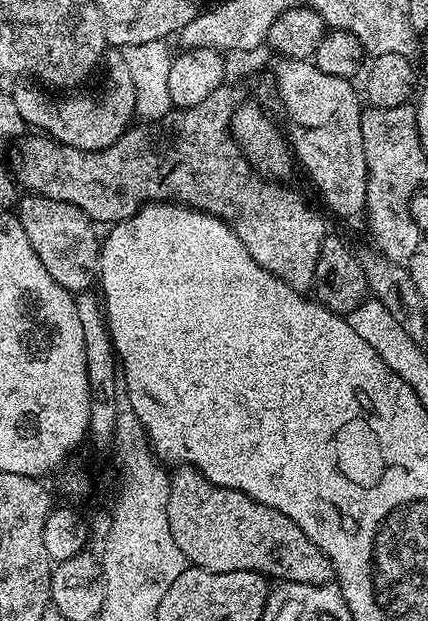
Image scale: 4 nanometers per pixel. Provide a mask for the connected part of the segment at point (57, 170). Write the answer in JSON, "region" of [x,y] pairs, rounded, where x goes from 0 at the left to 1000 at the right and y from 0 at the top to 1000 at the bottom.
{"region":[[[474,171],[432,174],[393,185],[379,196],[353,196],[334,203],[343,206],[308,205],[262,238],[234,245],[192,245],[171,235],[152,235],[136,225],[121,225],[107,216],[65,217],[42,233],[42,295],[56,304],[63,301],[65,311],[185,333],[231,364],[266,364],[285,354],[304,354],[336,329],[355,325],[407,325],[451,335],[458,341],[505,348],[535,362],[544,377],[563,383],[563,390],[572,390],[572,403],[582,403],[600,428],[629,435],[629,441],[666,454],[666,461],[675,461],[687,470],[724,472],[736,461],[750,390],[759,390],[769,377],[769,367],[755,356],[757,343],[743,333],[736,337],[703,311],[671,303],[680,300],[619,290],[591,275],[586,262],[558,240],[558,230],[540,217],[533,188],[481,180],[484,177]]]}

